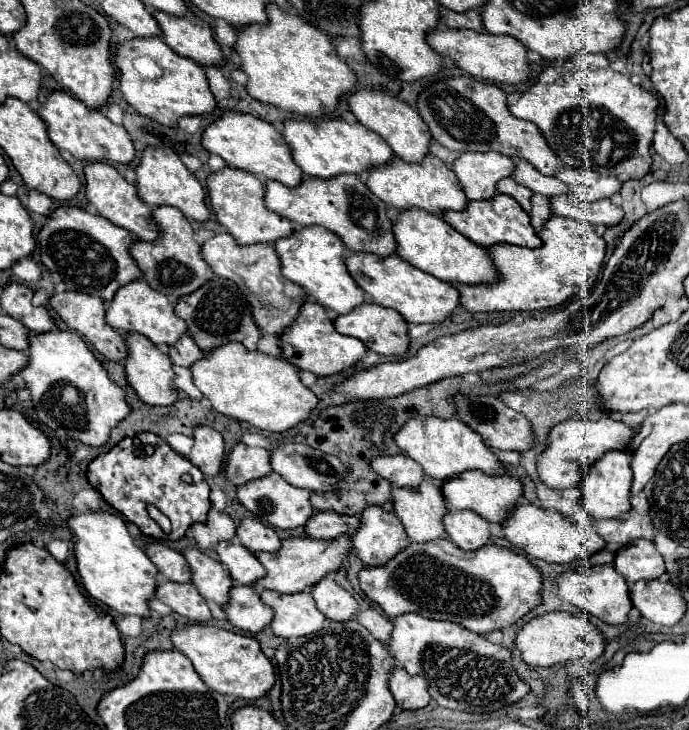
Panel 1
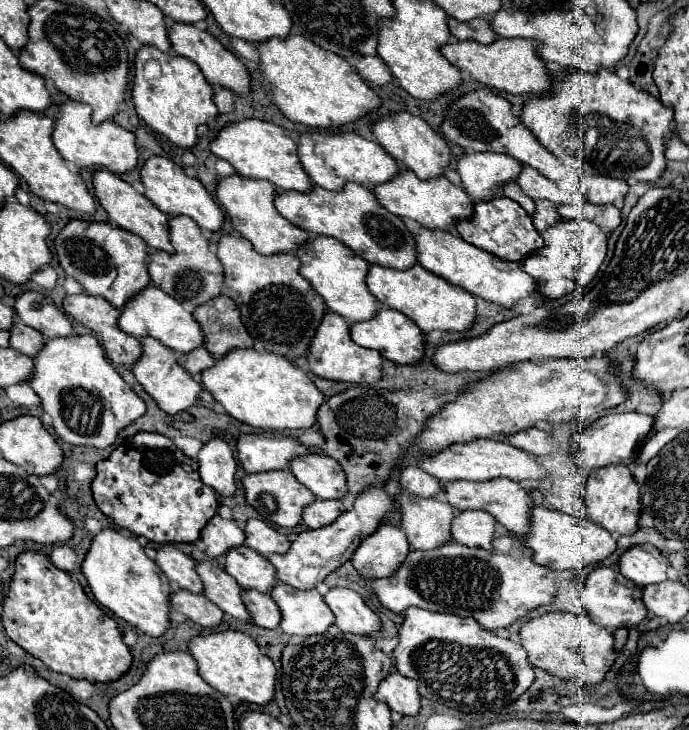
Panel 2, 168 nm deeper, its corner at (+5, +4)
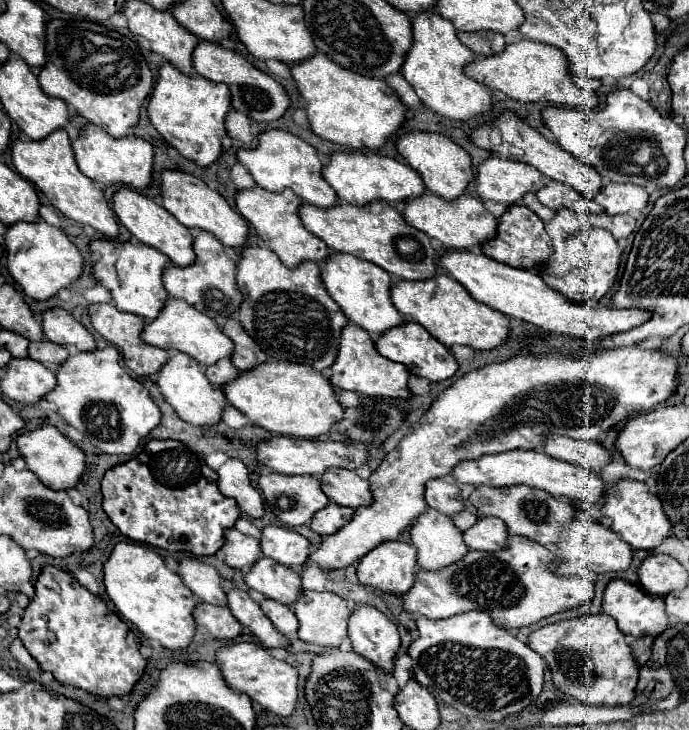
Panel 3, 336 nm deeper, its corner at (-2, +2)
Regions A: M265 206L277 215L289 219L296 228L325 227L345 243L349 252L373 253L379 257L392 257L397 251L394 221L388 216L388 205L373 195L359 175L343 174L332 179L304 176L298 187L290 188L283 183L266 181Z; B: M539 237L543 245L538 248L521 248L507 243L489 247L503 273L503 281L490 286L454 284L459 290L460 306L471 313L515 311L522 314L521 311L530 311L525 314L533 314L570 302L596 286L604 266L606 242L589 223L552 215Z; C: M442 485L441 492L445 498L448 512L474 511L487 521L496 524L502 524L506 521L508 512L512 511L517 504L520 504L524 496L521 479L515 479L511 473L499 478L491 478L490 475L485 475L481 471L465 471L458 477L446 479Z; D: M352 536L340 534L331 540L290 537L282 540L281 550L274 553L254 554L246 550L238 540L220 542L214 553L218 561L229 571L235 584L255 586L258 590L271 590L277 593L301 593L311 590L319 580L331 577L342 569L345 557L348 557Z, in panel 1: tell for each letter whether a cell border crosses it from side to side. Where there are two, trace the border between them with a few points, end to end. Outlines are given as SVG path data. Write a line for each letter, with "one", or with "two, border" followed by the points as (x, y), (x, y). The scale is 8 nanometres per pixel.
A: one
B: one
C: one
D: two, border (256, 554), (255, 556), (265, 573), (253, 585)

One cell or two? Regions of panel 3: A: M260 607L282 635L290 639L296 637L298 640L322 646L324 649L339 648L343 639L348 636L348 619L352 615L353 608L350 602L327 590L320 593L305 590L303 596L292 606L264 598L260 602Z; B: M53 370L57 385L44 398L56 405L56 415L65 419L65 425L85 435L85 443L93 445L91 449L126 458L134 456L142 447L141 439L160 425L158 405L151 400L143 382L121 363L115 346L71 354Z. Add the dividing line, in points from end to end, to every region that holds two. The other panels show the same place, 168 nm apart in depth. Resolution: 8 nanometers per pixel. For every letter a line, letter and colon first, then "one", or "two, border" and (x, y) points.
A: two, border (292, 606), (291, 608), (298, 620), (296, 636)
B: one

